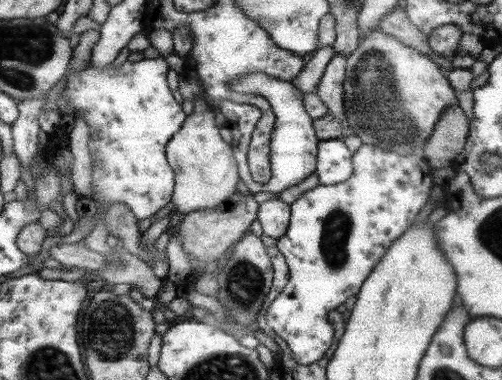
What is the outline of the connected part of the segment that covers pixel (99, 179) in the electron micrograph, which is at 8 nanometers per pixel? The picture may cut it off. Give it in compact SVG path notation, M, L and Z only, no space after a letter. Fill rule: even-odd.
M161 55L155 59L141 59L140 62L128 61L122 67L114 67L114 64L108 65L108 67L96 67L92 64L86 70L82 72L72 71L69 73L68 85L65 88L65 97L70 100L70 105L76 110L76 116L78 112L85 112L85 120L90 125L92 133L92 158L94 158L94 194L96 194L93 200L97 202L108 202L109 204L116 204L116 202L122 202L122 204L128 204L132 208L134 216L138 220L148 218L152 214L156 214L158 210L166 206L172 199L172 192L175 192L174 188L174 169L171 167L167 160L167 144L174 138L176 132L180 131L183 126L182 122L186 122L186 114L182 112L180 104L172 98L172 92L166 84L166 74L168 74L168 64L164 62L164 56Z

